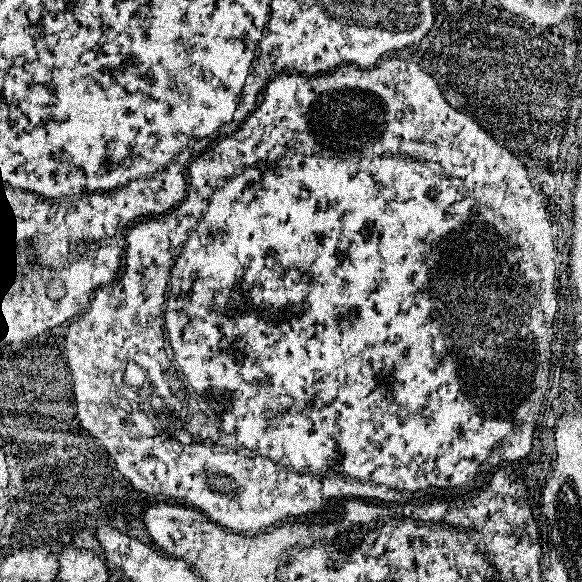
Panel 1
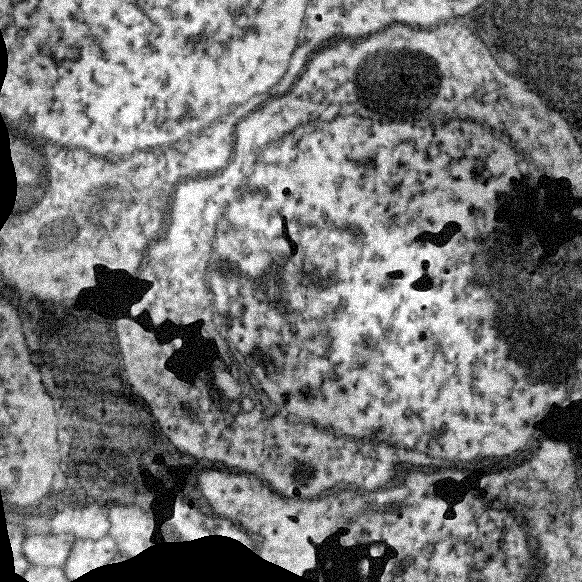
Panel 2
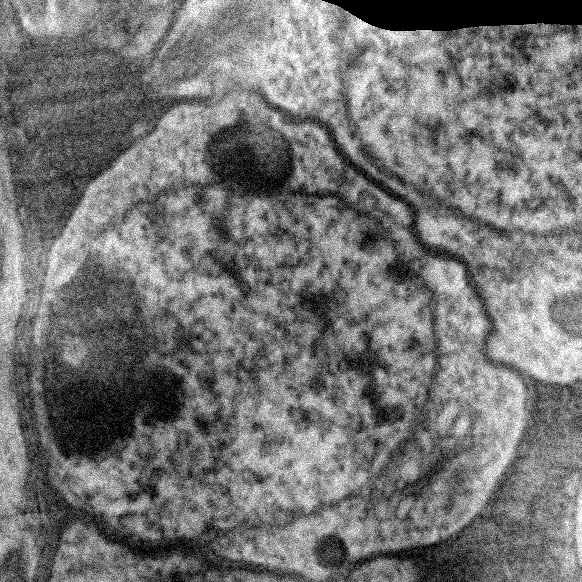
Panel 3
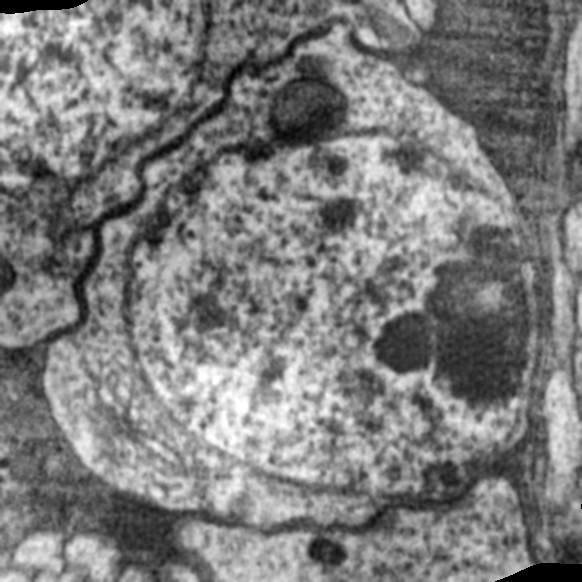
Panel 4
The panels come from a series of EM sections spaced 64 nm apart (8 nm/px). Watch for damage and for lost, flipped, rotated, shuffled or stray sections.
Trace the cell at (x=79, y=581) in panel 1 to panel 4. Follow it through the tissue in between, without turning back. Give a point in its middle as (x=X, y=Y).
(x=101, y=553)

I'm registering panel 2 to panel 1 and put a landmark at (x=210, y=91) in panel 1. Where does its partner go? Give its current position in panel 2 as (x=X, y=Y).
(x=262, y=52)

